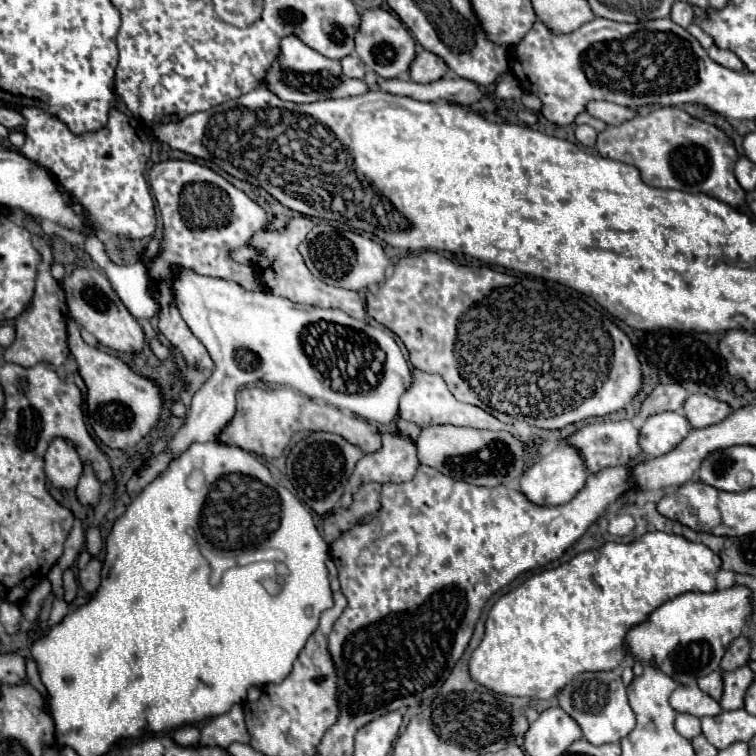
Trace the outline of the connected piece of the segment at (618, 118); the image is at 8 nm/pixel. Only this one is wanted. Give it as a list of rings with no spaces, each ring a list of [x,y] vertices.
[[[590,101],[588,113],[602,119],[606,125],[620,125],[622,121],[630,121],[630,119],[638,117],[636,109],[614,105],[614,103],[608,103],[608,101]]]

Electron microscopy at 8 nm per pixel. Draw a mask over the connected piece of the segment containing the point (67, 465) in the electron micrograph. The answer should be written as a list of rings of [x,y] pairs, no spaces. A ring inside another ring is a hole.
[[[52,439],[44,455],[46,477],[58,489],[72,489],[82,475],[82,459],[66,439]]]

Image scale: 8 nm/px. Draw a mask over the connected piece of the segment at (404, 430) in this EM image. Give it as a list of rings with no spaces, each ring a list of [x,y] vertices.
[[[398,419],[398,421],[396,421],[396,427],[398,427],[398,433],[400,433],[402,437],[410,437],[412,441],[418,439],[418,433],[420,433],[420,427],[418,427],[418,425],[408,423],[408,421],[404,421],[404,419]]]

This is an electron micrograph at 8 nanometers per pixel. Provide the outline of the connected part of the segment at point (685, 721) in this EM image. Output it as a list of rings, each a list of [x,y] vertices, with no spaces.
[[[678,713],[676,731],[686,739],[694,739],[696,735],[700,735],[700,719],[694,715],[688,715],[688,713]]]

